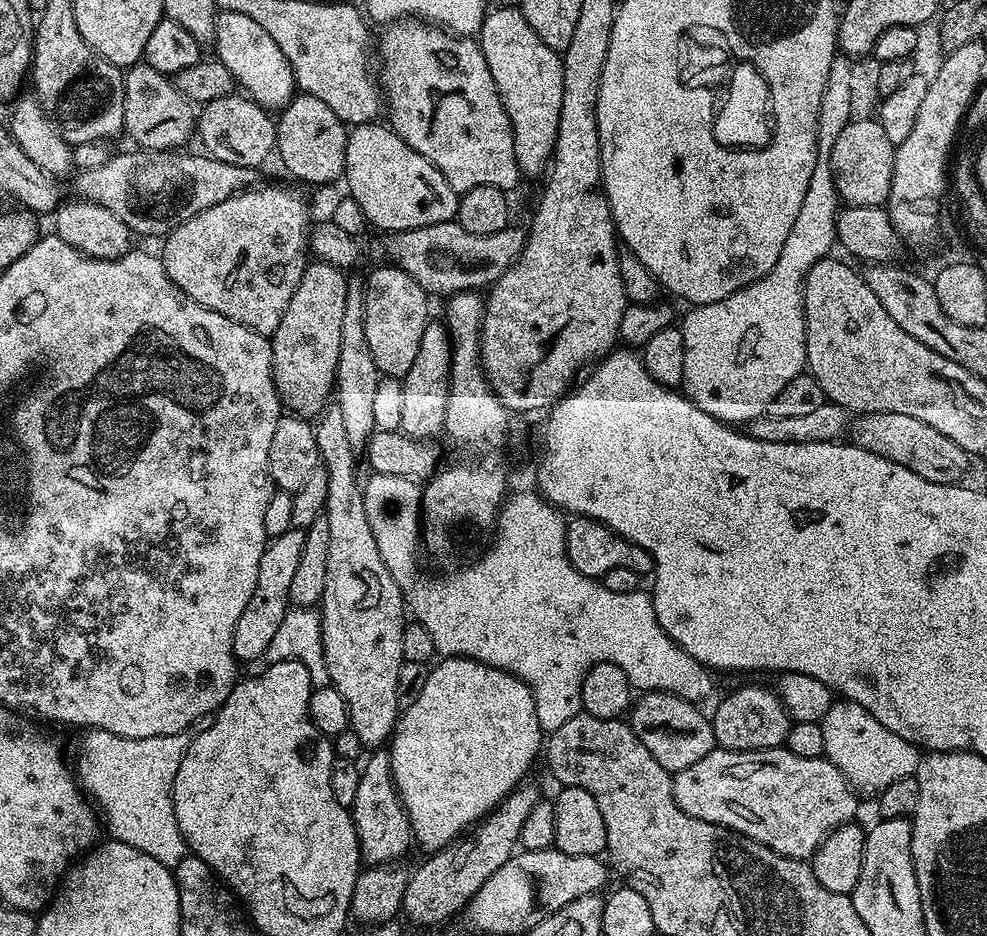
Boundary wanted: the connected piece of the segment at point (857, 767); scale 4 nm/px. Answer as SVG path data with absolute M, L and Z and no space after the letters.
M840 698L833 702L820 725L826 746L824 756L838 766L853 792L861 797L879 798L886 786L898 782L898 778L915 776L918 770L921 749L906 742L906 738L898 738L894 730L886 730L886 726L882 726L882 722L878 722L870 710L862 710L862 706L853 700Z

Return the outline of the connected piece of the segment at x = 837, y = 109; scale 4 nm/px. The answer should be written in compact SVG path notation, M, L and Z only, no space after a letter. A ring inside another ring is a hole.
M840 54L830 66L830 74L822 90L822 106L818 106L818 150L814 174L810 174L806 198L802 198L798 218L794 218L794 226L790 226L790 234L782 246L782 254L778 254L778 262L774 262L774 266L765 276L730 294L730 298L689 307L689 312L684 316L684 324L682 323L680 328L682 338L686 342L683 391L688 399L693 400L702 410L706 410L706 414L723 420L726 424L744 426L748 421L765 415L770 402L774 402L776 395L782 391L782 386L786 386L786 382L798 378L805 371L808 359L804 321L804 279L810 266L825 259L831 253L828 251L837 243L836 217L842 208L842 201L834 186L830 150L834 148L834 138L838 138L838 134L842 134L842 130L846 130L846 126L854 118L852 64L853 61L849 57Z

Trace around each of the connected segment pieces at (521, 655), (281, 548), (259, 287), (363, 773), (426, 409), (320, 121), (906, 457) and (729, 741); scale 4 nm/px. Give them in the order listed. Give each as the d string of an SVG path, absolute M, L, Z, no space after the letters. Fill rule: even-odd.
M372 474L369 477L362 484L366 518L374 530L378 554L382 554L386 570L390 570L394 582L398 582L411 615L412 612L416 615L413 616L415 623L426 626L441 657L465 656L518 677L532 692L538 722L545 733L558 730L558 726L580 715L582 682L589 670L599 664L621 668L640 694L672 692L693 702L701 702L711 694L713 673L692 656L687 656L683 648L664 633L647 591L614 594L614 590L606 590L599 579L574 570L566 554L565 513L545 500L539 491L513 491L505 499L498 510L492 545L481 560L474 561L461 572L427 580L420 576L420 568L416 565L416 551L422 548L421 485L407 476Z
M305 529L286 530L286 534L271 537L264 545L262 562L258 562L258 582L254 582L254 594L250 594L250 602L246 602L246 610L242 610L242 618L234 625L234 646L232 652L237 661L263 661L270 650L270 642L282 626L282 618L286 618L289 610L290 585L294 573L298 571L298 561L302 559Z
M268 184L265 188L260 187L253 186L244 189L243 192L235 192L230 198L226 198L224 202L218 202L218 206L210 206L206 210L186 218L181 224L175 225L163 237L164 252L161 251L159 257L164 264L164 269L170 278L170 282L174 282L174 286L178 286L190 298L194 298L194 302L198 302L202 306L206 306L206 310L214 310L218 314L222 314L226 318L230 318L258 334L271 337L272 333L278 330L278 322L282 322L282 314L286 314L286 306L302 278L306 261L309 259L310 223L308 224L308 204L298 193L291 192L288 188L279 188L276 184Z
M373 751L363 761L358 782L358 798L354 798L350 811L354 830L358 834L360 858L365 865L383 866L403 861L400 859L407 854L408 847L413 847L414 844L412 827L400 795L396 793L396 783L392 777L392 757L387 751Z
M429 319L426 330L422 330L422 342L418 345L418 358L414 358L414 366L403 376L402 390L402 422L399 431L414 437L416 440L432 440L439 437L446 422L446 398L448 397L449 368L452 365L452 340L448 336L447 327L439 319Z
M303 94L293 95L292 101L279 109L276 120L276 150L284 168L304 184L332 184L344 174L346 142L349 129L319 98Z
M866 412L857 415L850 424L851 443L862 450L870 450L870 454L878 454L878 458L886 458L890 462L898 462L898 466L906 466L906 470L914 470L918 478L926 478L939 484L960 484L968 472L970 457L958 442L950 442L946 434L934 430L919 418L910 418L910 414L894 414L893 412Z
M740 688L732 692L713 712L710 712L712 729L717 745L731 752L753 752L767 748L782 748L788 742L790 717L784 703L769 688Z

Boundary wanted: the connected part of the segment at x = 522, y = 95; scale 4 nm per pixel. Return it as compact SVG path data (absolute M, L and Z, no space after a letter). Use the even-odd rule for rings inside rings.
M519 7L496 8L485 15L478 33L478 43L486 58L486 66L490 66L490 78L494 78L494 86L502 98L502 106L510 118L510 126L514 134L514 158L518 162L521 173L525 177L536 176L549 167L552 151L556 148L558 134L558 118L562 114L562 66L561 53L556 52L534 30L530 30L530 22L526 22Z

